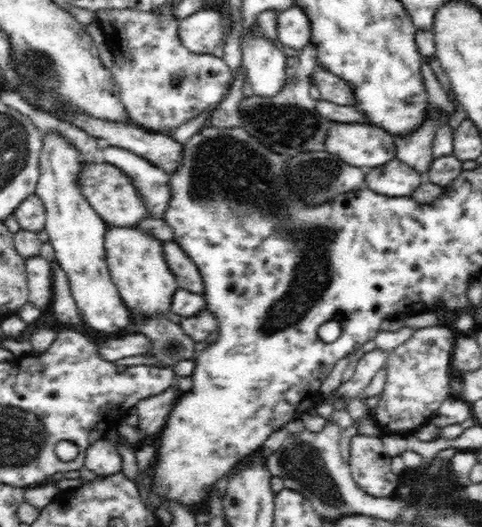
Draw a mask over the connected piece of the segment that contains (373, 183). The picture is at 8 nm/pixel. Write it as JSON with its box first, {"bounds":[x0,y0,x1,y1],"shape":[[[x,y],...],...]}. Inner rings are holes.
{"bounds":[365,158,426,197],"shape":[[[394,158],[380,167],[367,169],[365,180],[367,187],[380,195],[411,197],[426,176]]]}

